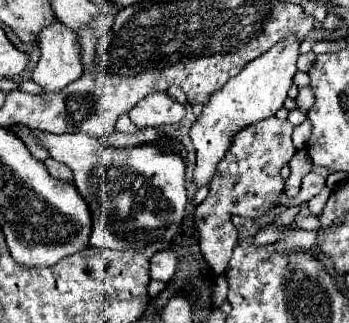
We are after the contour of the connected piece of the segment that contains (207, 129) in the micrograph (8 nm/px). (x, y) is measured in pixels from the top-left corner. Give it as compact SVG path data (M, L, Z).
M286 37L286 41L278 41L272 49L262 53L262 57L250 61L242 73L232 77L220 91L216 91L210 103L204 107L198 121L194 121L190 129L190 137L196 149L196 169L194 181L198 187L208 185L218 161L226 155L232 135L246 125L262 121L264 117L274 115L286 101L288 89L294 83L294 75L298 73L296 61L300 55L300 41L296 37Z

